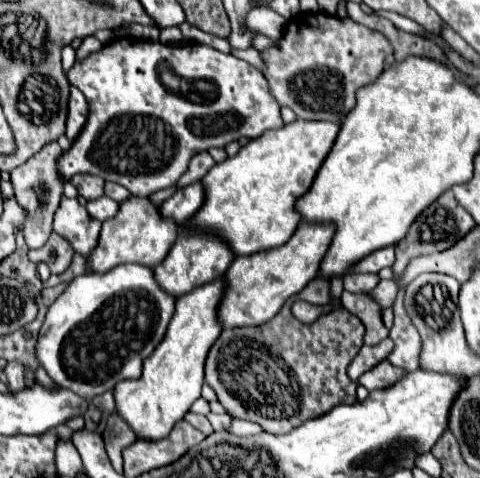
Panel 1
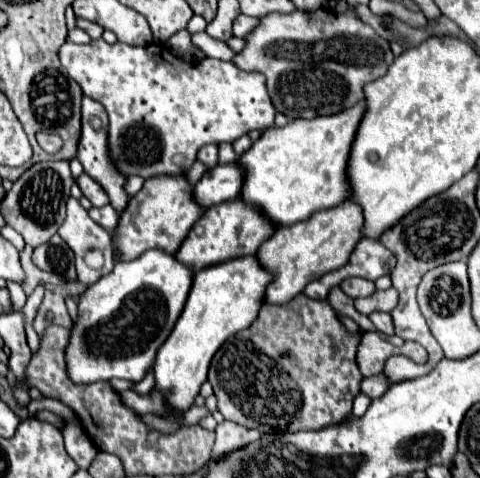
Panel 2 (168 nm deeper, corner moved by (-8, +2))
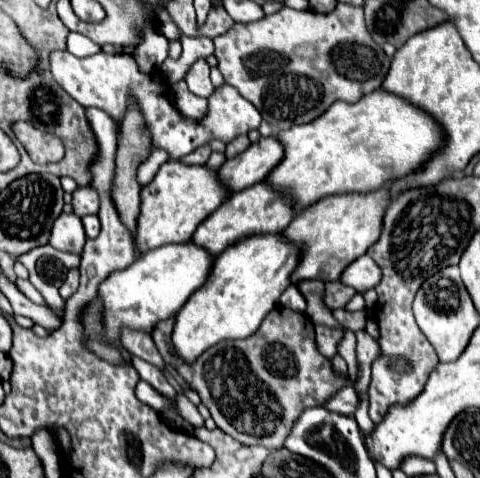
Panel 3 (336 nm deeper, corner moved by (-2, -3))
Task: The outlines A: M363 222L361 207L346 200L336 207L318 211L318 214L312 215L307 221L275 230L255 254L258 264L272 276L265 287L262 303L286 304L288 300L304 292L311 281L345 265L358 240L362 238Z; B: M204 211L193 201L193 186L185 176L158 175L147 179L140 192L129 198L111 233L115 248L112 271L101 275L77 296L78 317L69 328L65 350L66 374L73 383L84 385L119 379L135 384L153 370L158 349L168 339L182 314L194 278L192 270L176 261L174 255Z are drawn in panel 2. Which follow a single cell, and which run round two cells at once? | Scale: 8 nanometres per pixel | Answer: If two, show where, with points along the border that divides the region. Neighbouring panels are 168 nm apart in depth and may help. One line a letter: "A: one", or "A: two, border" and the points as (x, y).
A: one
B: two, border (173, 255), (164, 250), (151, 248), (132, 260), (115, 260)

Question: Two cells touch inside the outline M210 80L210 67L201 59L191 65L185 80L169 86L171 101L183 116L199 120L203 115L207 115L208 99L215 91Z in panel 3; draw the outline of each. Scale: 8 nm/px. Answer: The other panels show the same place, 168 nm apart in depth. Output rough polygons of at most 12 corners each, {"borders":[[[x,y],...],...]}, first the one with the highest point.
{"borders":[[[203,59],[185,77],[192,94],[207,99],[215,91]],[[185,80],[170,85],[171,101],[183,116],[199,120],[208,99],[192,94]]]}

